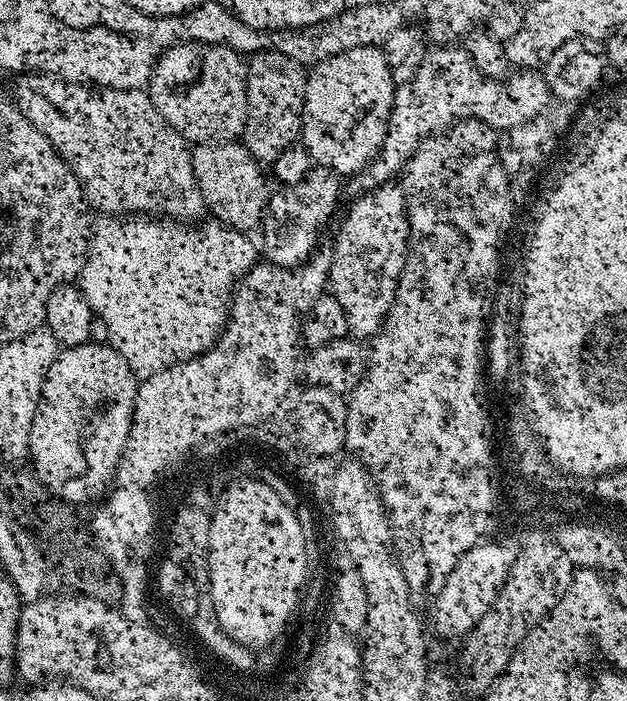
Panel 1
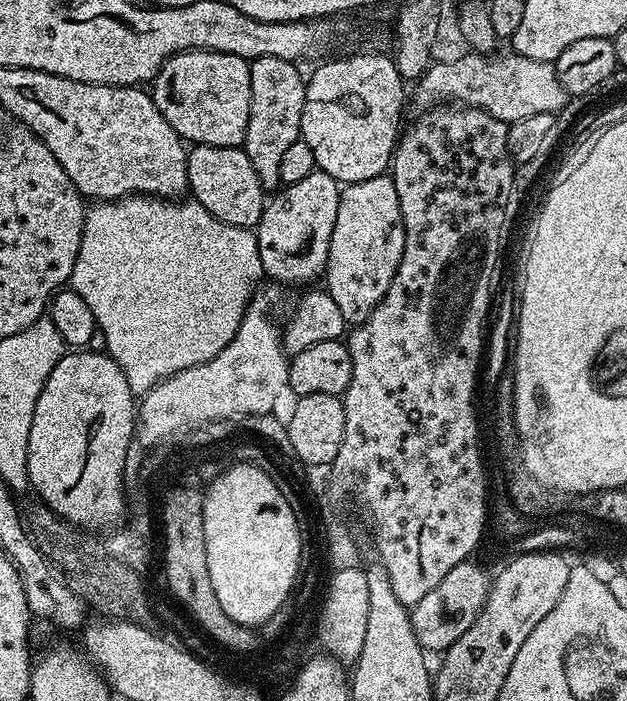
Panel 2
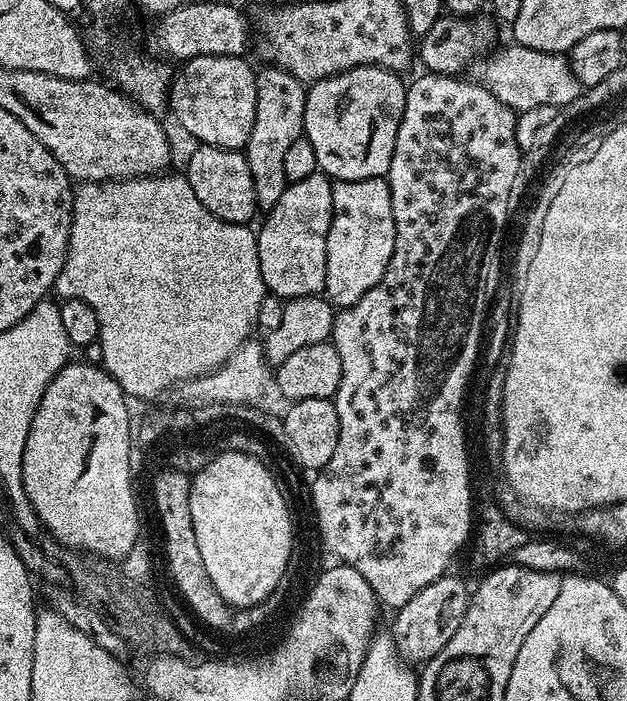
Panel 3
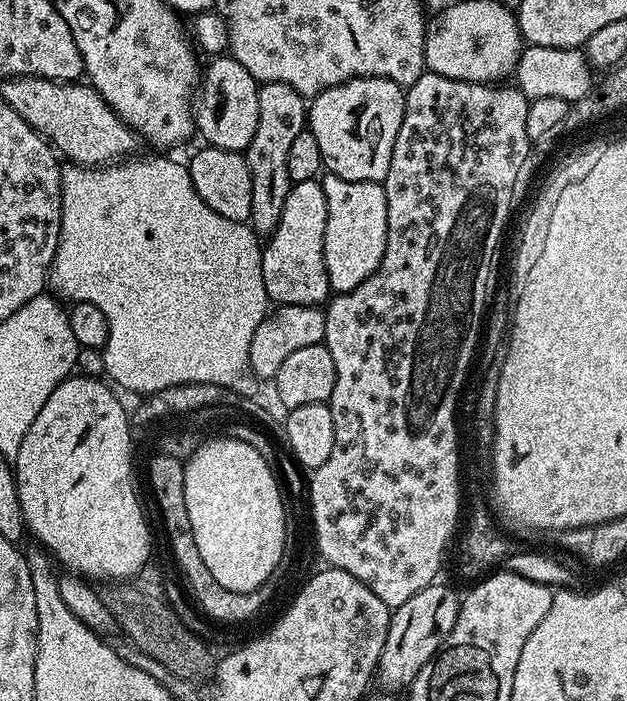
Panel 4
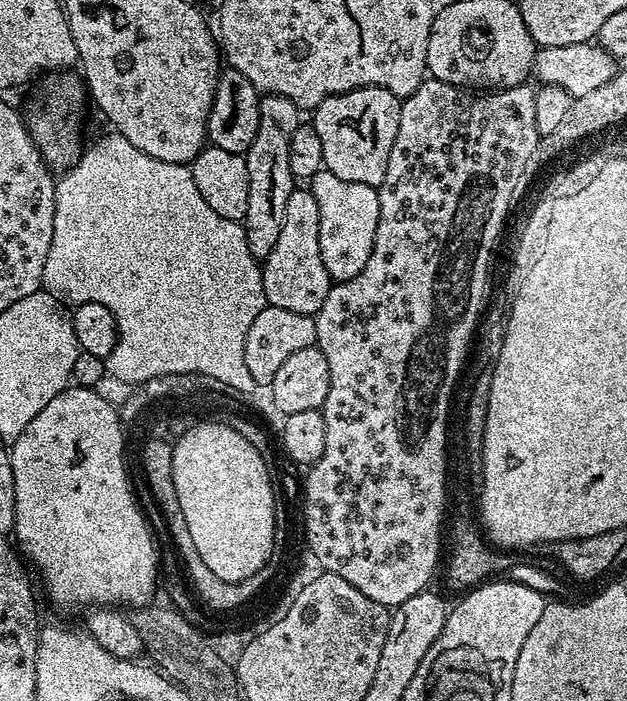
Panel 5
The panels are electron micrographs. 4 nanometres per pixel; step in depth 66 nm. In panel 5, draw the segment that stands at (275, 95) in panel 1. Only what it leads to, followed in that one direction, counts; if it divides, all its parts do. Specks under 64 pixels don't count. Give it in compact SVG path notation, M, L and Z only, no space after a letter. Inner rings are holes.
M261 95L258 134L243 153L246 174L250 178L250 198L246 201L246 214L242 221L246 230L246 243L250 254L263 262L278 243L278 233L282 230L282 217L286 215L286 202L294 187L294 177L290 170L290 138L302 122L302 109L285 96Z

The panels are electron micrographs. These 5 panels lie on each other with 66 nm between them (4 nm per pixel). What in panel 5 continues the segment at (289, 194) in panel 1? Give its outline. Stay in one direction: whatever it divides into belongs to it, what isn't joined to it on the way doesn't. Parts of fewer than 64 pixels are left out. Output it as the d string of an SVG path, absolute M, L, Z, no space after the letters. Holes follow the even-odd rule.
M293 187L290 199L286 202L286 215L282 217L282 230L278 233L278 243L262 262L262 267L268 304L282 306L282 310L307 316L315 316L318 310L322 310L322 302L326 302L326 294L334 282L328 277L326 266L322 266L322 250L318 250L318 201L307 187Z

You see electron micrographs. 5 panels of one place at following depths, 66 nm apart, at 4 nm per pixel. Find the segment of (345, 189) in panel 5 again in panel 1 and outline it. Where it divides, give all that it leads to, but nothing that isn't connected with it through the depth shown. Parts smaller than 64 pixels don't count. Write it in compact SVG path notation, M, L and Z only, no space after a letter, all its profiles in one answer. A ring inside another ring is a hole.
M399 183L379 184L374 190L357 195L348 208L340 229L336 232L336 244L331 245L332 261L328 271L330 295L338 298L342 311L346 313L346 326L353 337L371 338L380 330L386 314L396 297L396 287L408 257L408 211L406 198Z

